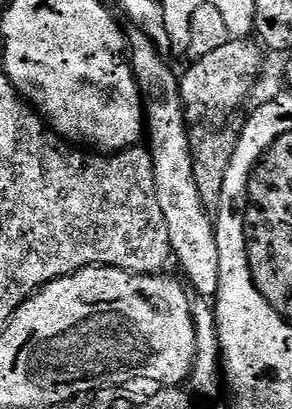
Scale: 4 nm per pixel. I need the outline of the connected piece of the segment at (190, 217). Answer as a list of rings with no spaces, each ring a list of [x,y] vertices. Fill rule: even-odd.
[[[134,30],[132,34],[127,39],[127,58],[133,64],[133,76],[138,90],[141,91],[143,127],[147,132],[147,139],[149,135],[147,150],[155,173],[155,197],[159,197],[159,209],[163,209],[163,221],[167,221],[172,258],[181,266],[180,274],[187,280],[188,286],[194,292],[197,290],[196,294],[200,298],[212,300],[219,289],[221,244],[215,223],[213,227],[213,217],[199,201],[199,189],[193,180],[189,148],[191,131],[187,126],[185,107],[181,104],[179,75],[165,64],[165,59],[161,56],[164,54],[142,31]]]

